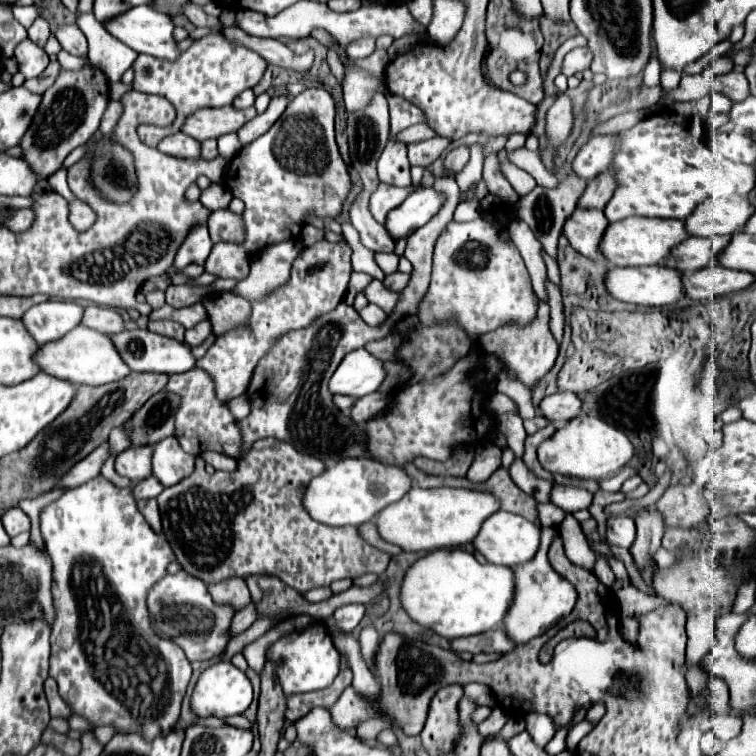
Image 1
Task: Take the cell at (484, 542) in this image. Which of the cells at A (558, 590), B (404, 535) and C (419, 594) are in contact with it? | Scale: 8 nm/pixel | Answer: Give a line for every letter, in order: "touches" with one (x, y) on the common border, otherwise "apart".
A: touches (533, 553)
B: touches (482, 523)
C: touches (499, 564)

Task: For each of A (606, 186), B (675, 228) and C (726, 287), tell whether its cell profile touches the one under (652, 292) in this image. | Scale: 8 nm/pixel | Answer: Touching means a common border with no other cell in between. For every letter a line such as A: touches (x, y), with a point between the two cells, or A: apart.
A: apart
B: touches (636, 267)
C: touches (682, 285)

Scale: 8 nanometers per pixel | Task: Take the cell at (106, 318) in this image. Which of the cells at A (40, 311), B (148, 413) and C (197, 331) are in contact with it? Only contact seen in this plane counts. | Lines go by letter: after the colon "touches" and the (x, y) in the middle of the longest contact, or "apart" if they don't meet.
A: touches (82, 314)
B: apart
C: apart

